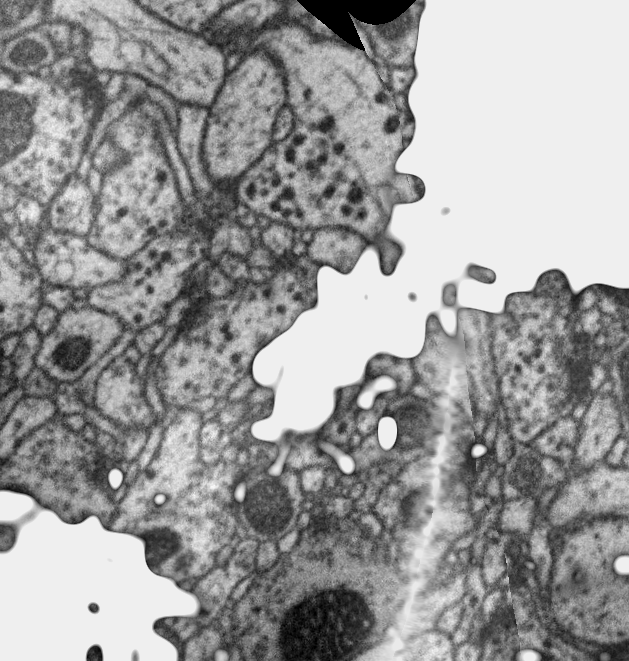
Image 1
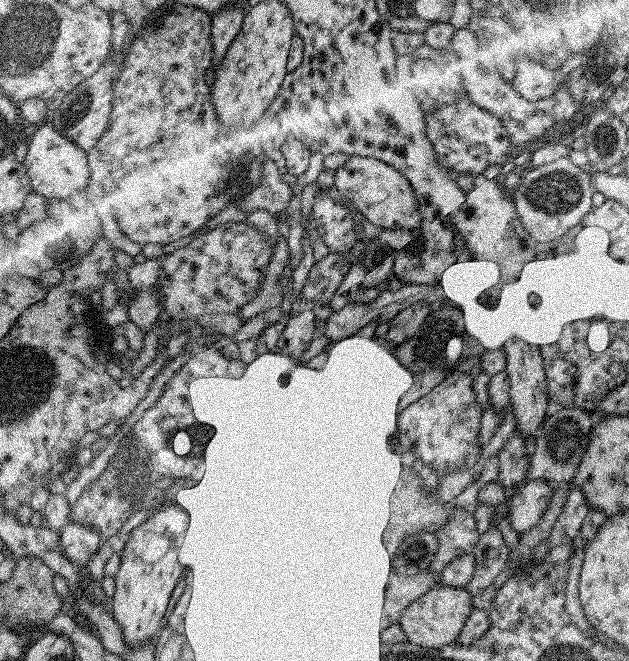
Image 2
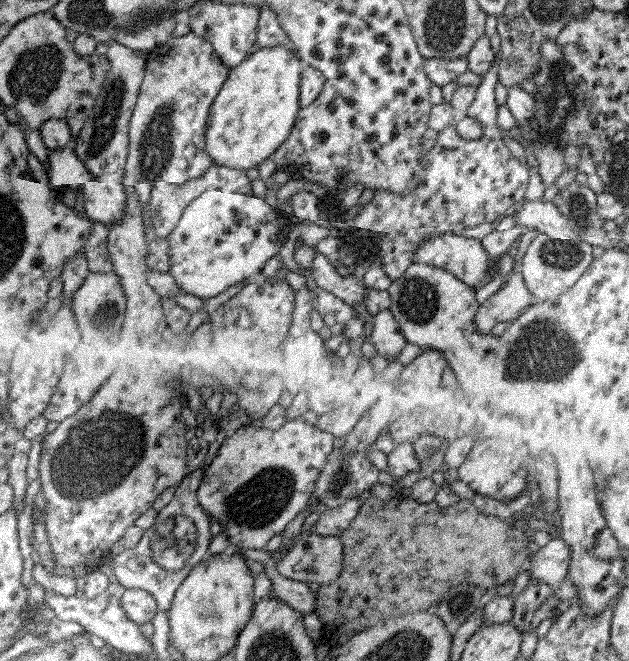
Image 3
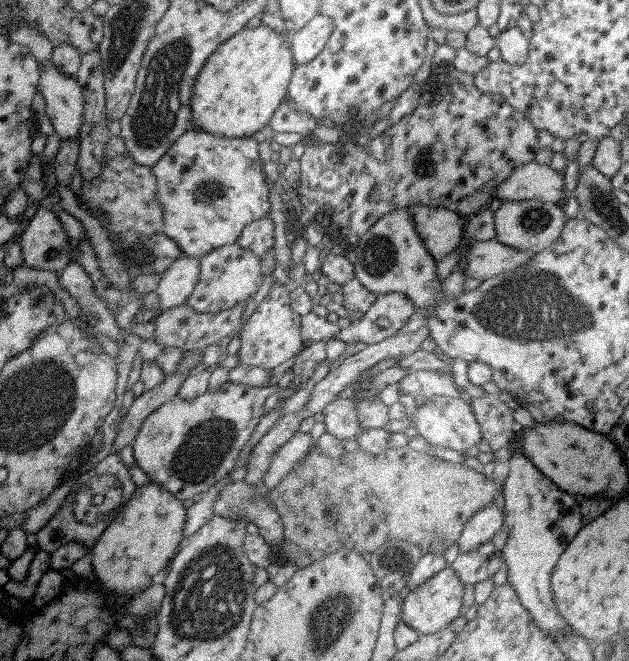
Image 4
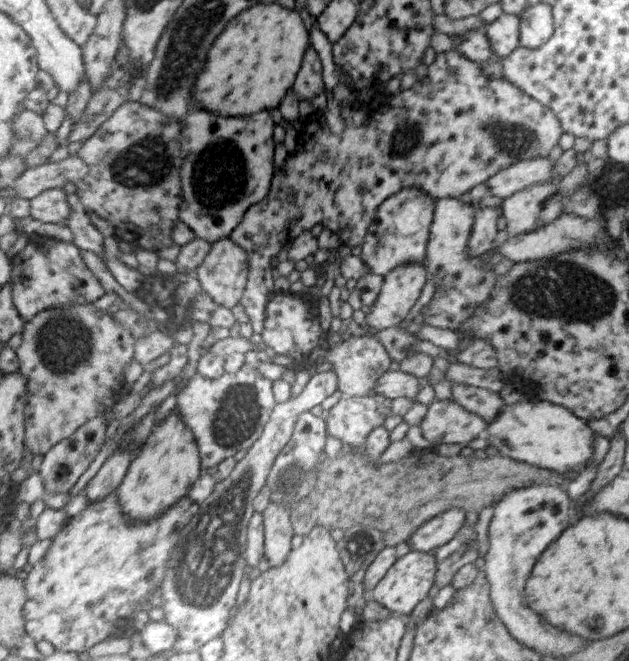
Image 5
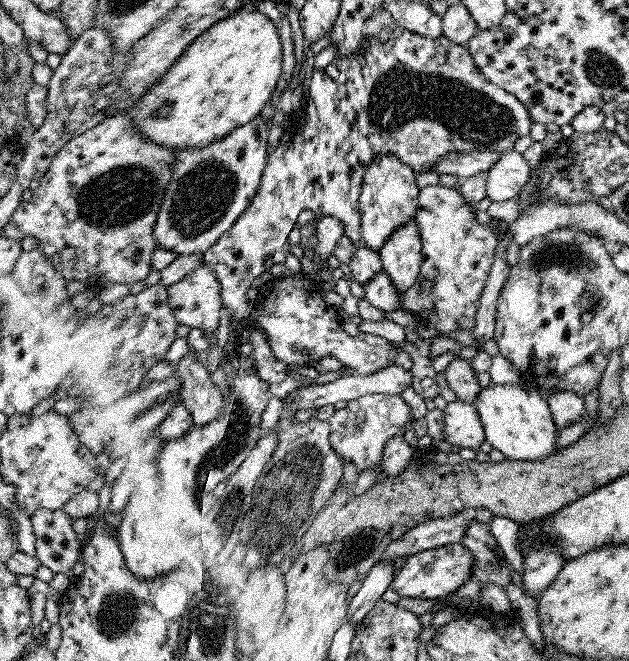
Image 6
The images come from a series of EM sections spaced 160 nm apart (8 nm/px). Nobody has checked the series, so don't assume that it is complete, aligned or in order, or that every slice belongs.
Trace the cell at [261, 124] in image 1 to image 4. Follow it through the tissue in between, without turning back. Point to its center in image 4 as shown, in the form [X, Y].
[246, 78]

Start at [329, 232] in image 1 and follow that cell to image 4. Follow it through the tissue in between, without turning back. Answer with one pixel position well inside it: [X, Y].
[440, 230]

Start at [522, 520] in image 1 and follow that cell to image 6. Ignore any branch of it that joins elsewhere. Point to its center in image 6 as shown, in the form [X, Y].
[433, 533]

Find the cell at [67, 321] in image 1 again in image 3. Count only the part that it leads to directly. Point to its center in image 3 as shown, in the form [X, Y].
[98, 306]

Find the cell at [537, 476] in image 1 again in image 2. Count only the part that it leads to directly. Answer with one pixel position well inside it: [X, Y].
[560, 441]

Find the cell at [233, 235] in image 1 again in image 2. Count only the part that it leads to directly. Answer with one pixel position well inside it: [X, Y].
[272, 194]

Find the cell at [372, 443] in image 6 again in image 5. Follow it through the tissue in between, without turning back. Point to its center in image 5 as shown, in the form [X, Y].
[351, 419]

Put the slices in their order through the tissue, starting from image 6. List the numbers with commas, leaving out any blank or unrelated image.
6, 5, 4, 3, 2, 1

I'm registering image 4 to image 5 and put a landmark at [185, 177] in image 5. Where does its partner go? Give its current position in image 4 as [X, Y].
[178, 202]

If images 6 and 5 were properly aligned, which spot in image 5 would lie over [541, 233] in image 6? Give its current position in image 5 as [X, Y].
[554, 261]

